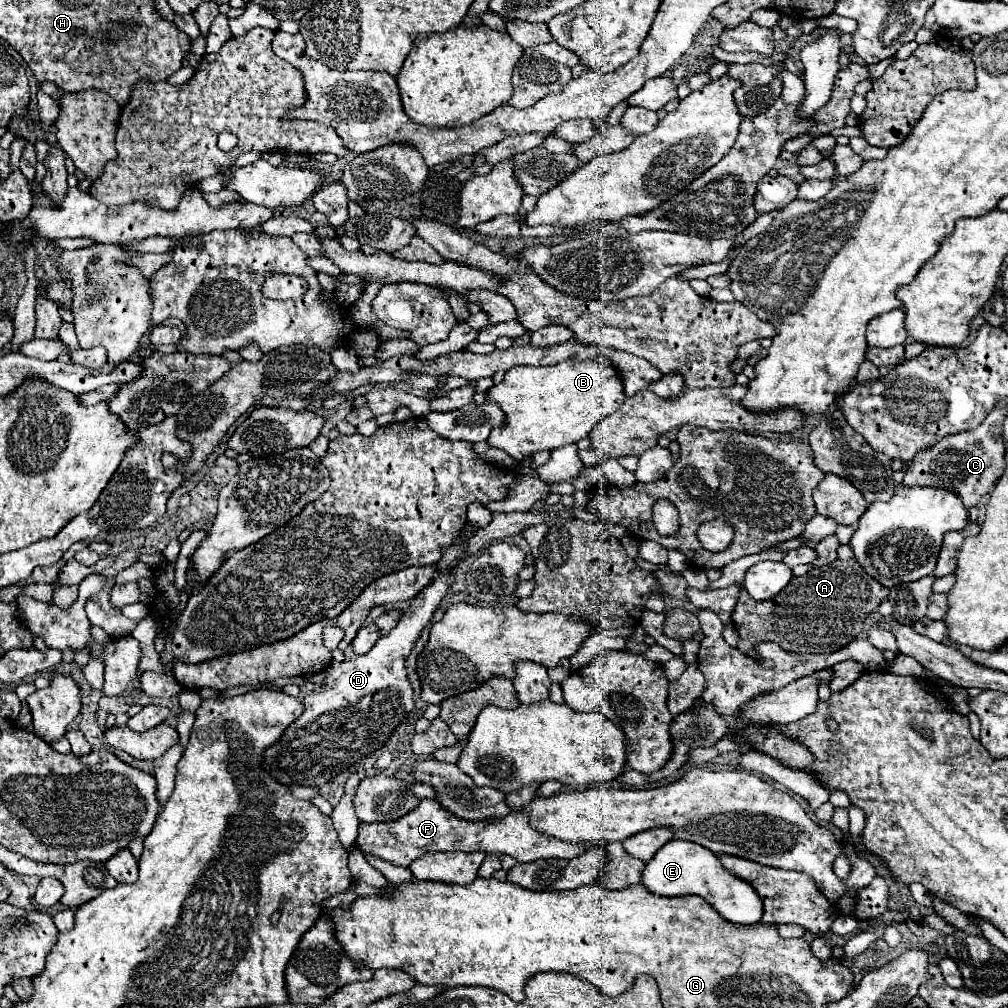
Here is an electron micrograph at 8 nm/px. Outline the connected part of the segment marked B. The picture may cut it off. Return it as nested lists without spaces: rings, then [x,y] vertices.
[[[604,357],[593,358],[593,360],[569,358],[565,362],[559,362],[553,366],[543,366],[543,368],[539,368],[539,366],[515,366],[515,368],[507,370],[503,382],[493,386],[487,394],[489,394],[489,400],[497,402],[507,416],[507,424],[503,428],[495,428],[491,432],[489,444],[505,450],[515,460],[523,460],[529,454],[535,454],[539,450],[555,450],[557,446],[579,442],[605,416],[613,414],[625,400],[620,376],[613,369],[610,361]]]

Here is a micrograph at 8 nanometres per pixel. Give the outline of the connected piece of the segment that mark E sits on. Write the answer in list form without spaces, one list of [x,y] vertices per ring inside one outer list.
[[[671,840],[649,860],[643,872],[643,886],[657,896],[687,896],[697,894],[705,898],[725,920],[735,924],[755,924],[763,916],[763,902],[753,886],[731,872],[727,872],[721,860],[707,848],[687,842]]]

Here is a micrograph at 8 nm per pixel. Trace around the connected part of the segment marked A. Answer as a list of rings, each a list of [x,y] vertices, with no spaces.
[[[835,560],[813,568],[801,578],[793,578],[787,588],[775,596],[775,604],[773,600],[757,602],[749,592],[741,590],[731,616],[739,634],[737,648],[747,656],[753,654],[759,642],[777,642],[787,652],[831,654],[863,632],[865,618],[887,598],[887,592],[889,590],[873,580],[857,560]]]

